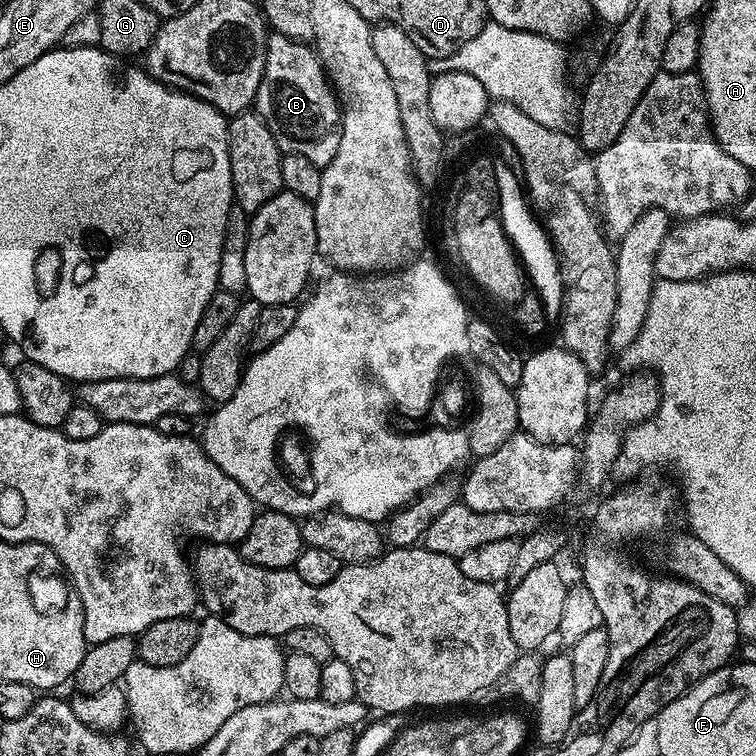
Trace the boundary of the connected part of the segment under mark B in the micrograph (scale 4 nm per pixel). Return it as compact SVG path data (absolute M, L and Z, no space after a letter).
M269 35L264 80L256 91L254 108L285 149L310 158L321 170L334 158L340 141L342 113L328 74L307 43Z

